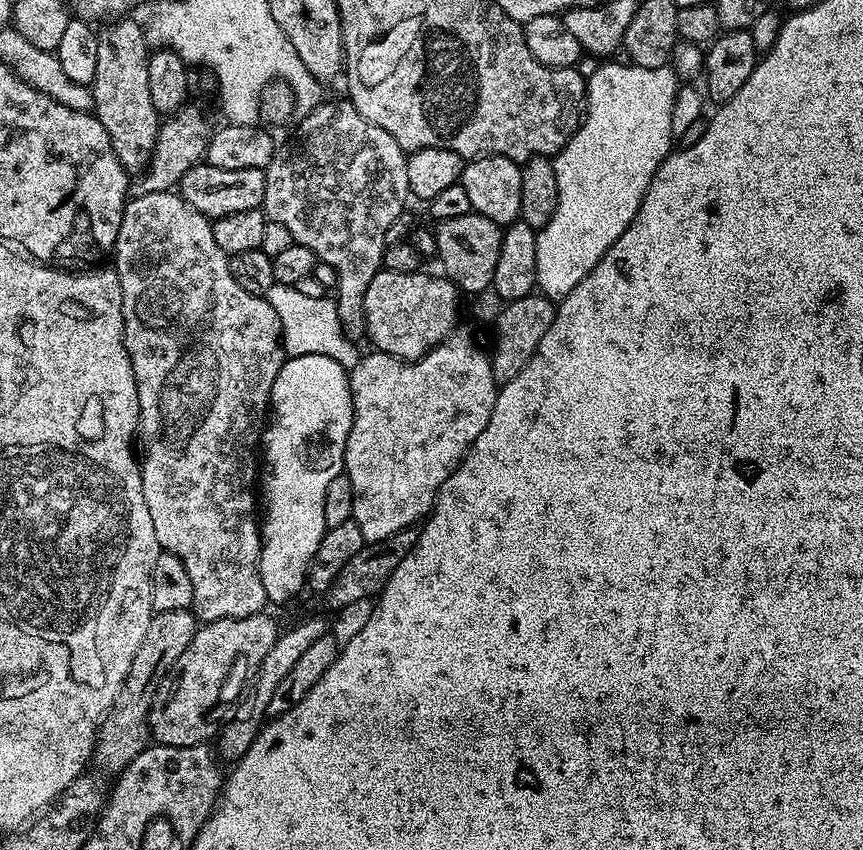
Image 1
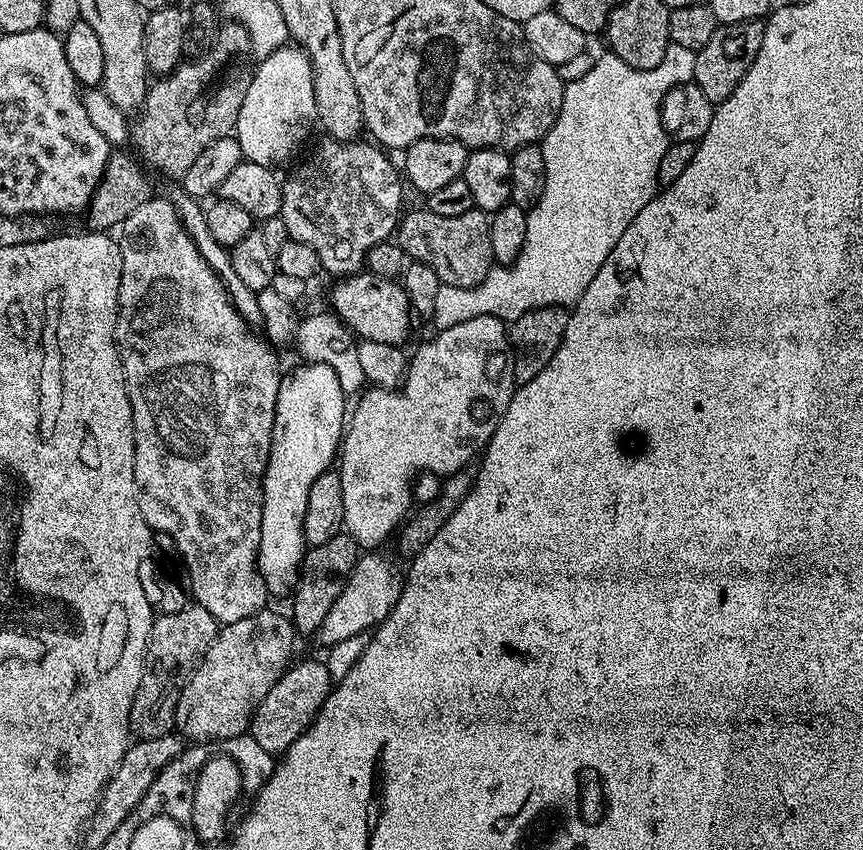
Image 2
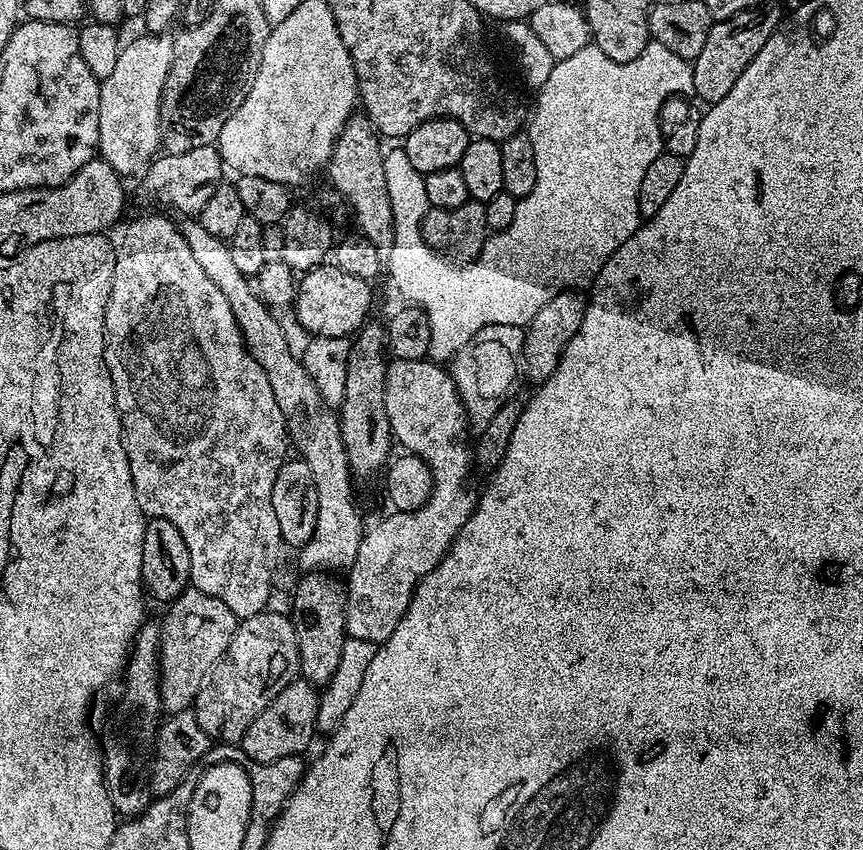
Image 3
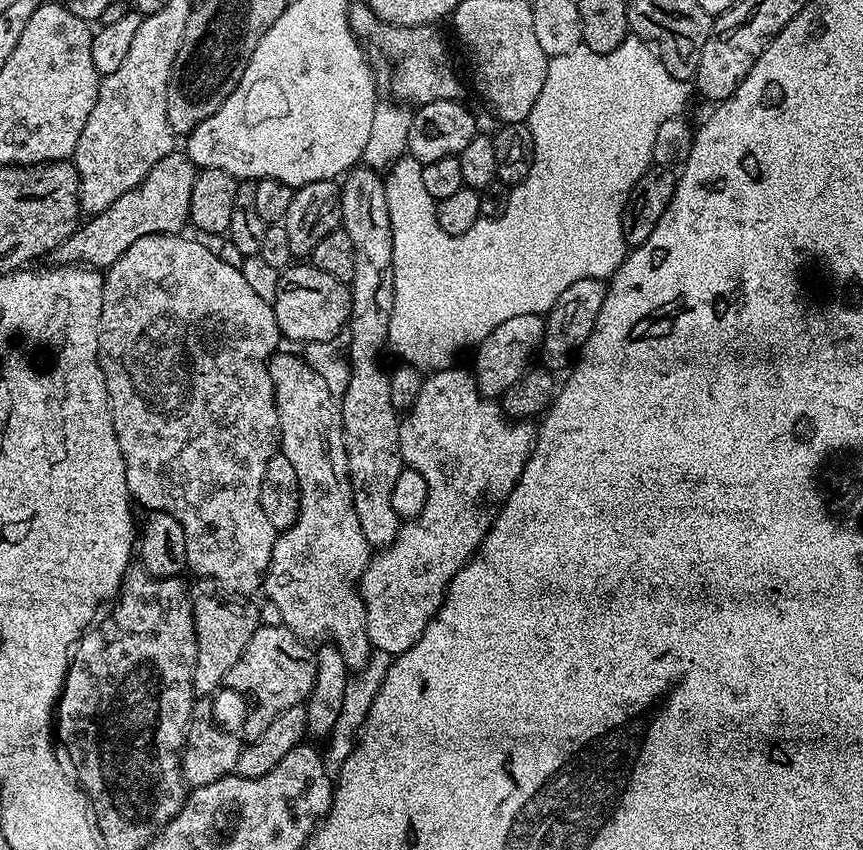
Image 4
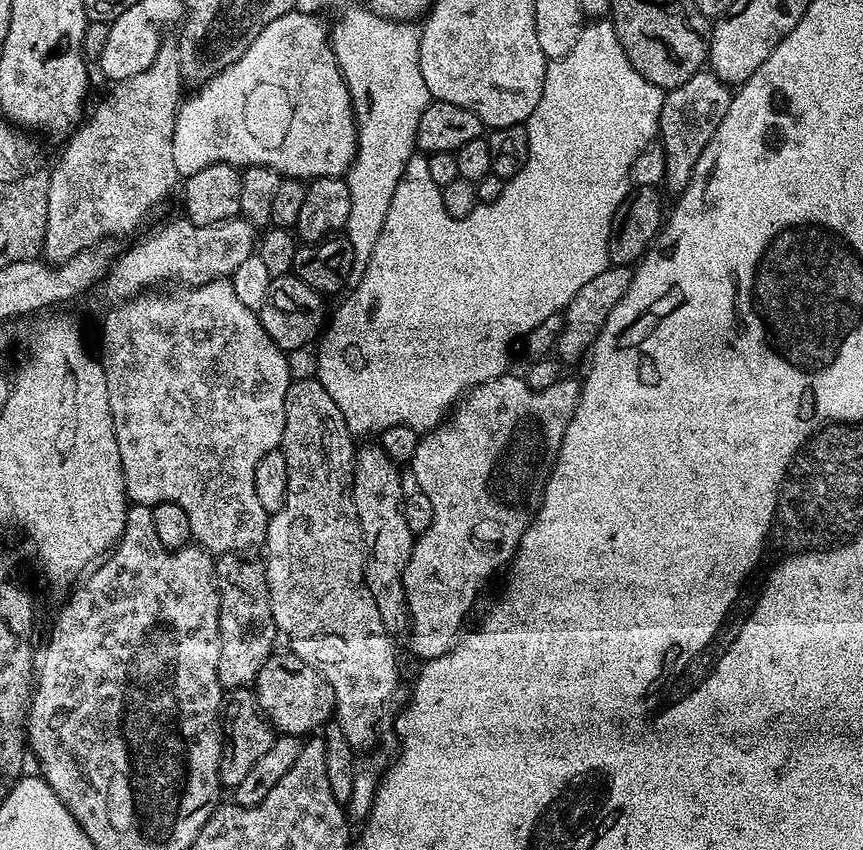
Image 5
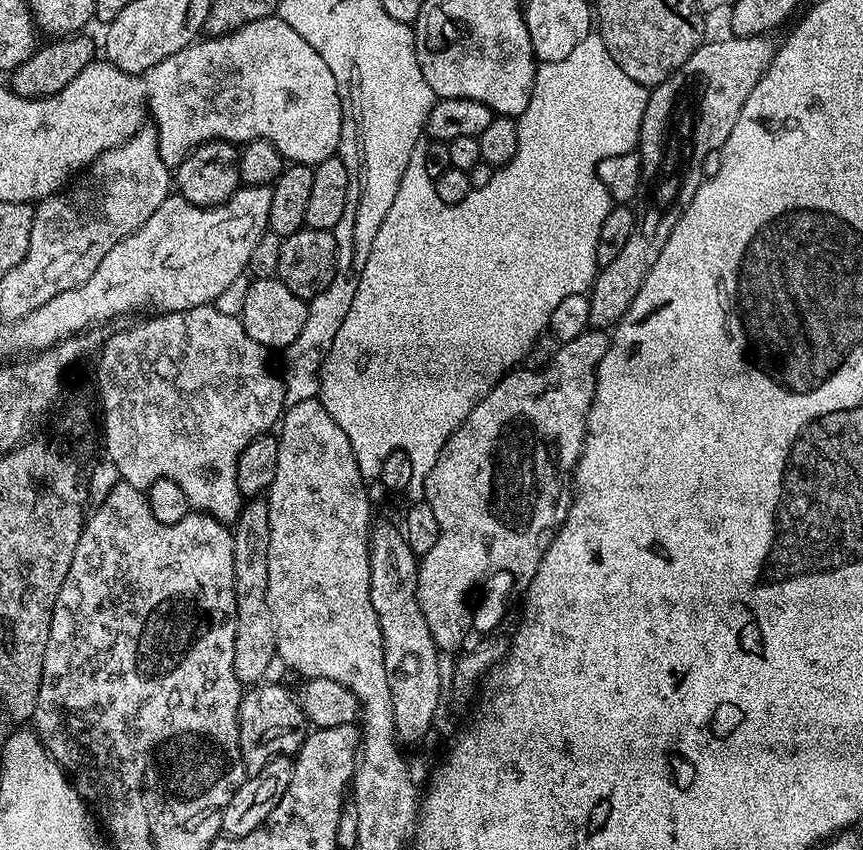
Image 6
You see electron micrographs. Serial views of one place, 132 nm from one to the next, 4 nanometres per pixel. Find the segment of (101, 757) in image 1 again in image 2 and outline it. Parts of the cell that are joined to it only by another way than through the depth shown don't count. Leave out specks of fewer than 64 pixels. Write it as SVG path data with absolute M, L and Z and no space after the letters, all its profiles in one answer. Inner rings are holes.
M195 602L187 604L182 610L165 612L153 619L144 655L142 682L138 682L138 694L134 694L128 719L131 731L137 737L165 736L173 731L180 691L208 652L217 631L214 614Z

